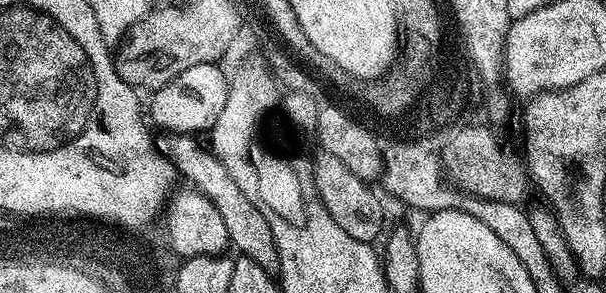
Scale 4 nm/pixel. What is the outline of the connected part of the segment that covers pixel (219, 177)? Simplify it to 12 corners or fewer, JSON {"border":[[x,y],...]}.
{"border":[[162,131],[159,154],[219,210],[230,245],[276,273],[267,218],[196,135]]}

